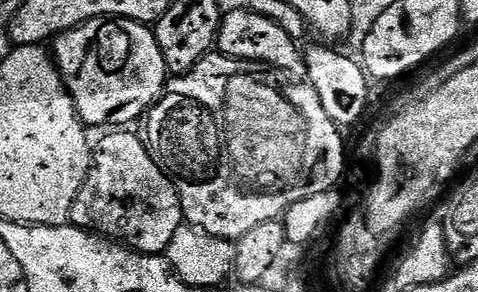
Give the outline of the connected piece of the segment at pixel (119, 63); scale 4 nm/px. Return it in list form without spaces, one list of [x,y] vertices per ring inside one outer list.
[[[114,17],[87,21],[76,29],[60,34],[55,38],[55,45],[54,64],[59,70],[65,87],[68,88],[69,96],[72,97],[72,106],[76,109],[76,116],[85,126],[131,126],[128,124],[136,120],[139,122],[156,104],[156,98],[165,92],[166,82],[170,77],[168,64],[162,59],[162,51],[156,42],[155,32],[147,24]]]

